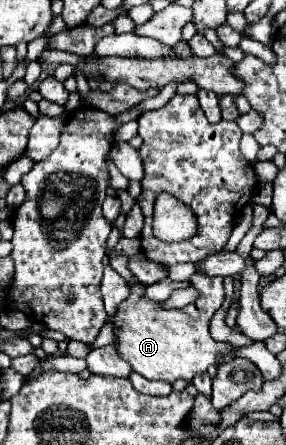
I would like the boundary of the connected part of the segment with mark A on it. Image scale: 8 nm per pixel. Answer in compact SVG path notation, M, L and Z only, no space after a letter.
M193 274L189 278L189 284L199 292L195 302L185 308L163 308L161 302L149 300L145 296L147 286L133 278L127 282L131 294L111 316L119 356L147 380L165 380L169 384L179 378L193 380L195 374L207 372L207 368L215 364L215 356L219 356L219 352L231 352L233 348L231 344L215 342L209 334L209 322L225 300L223 278Z

